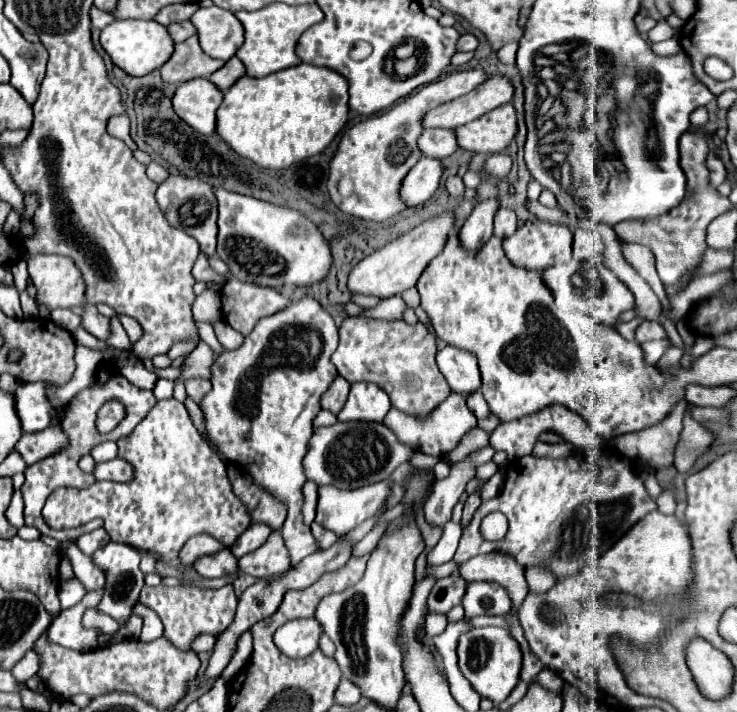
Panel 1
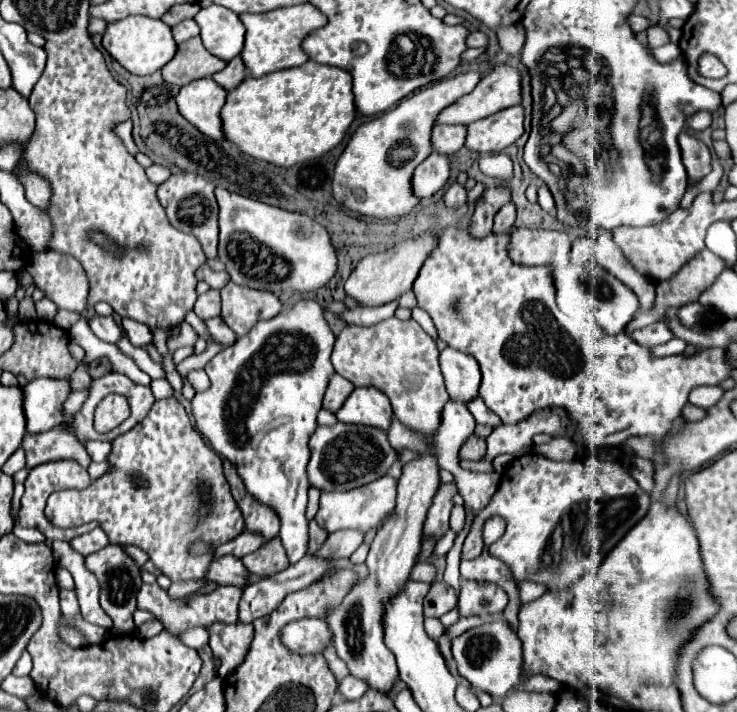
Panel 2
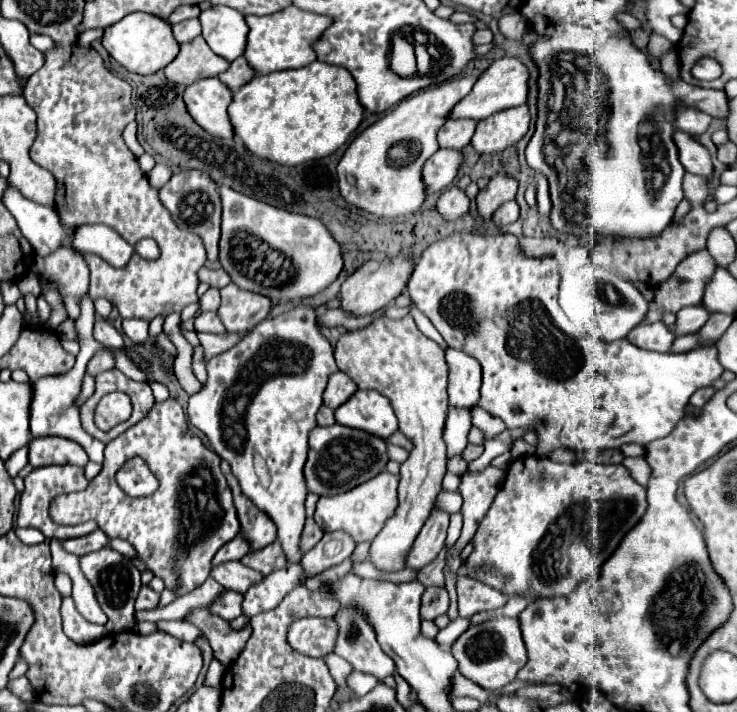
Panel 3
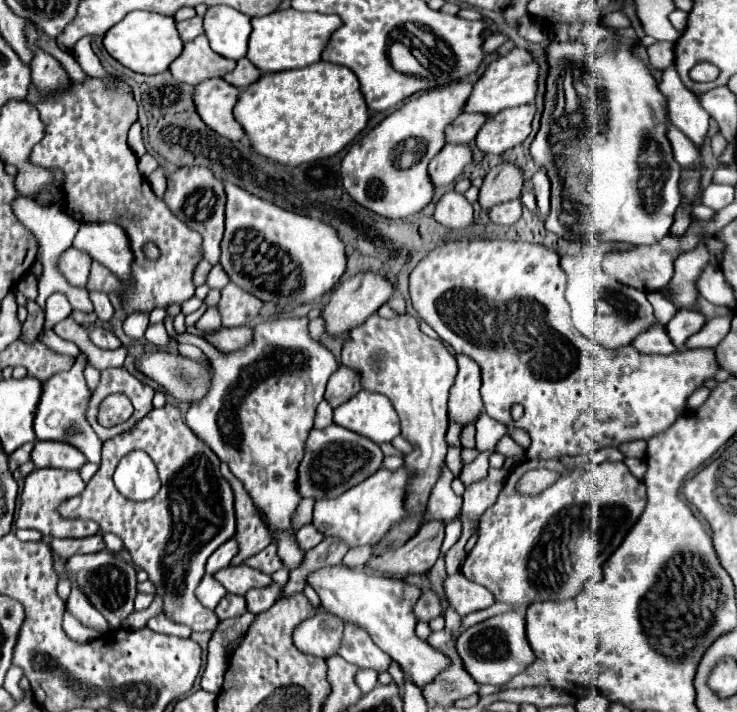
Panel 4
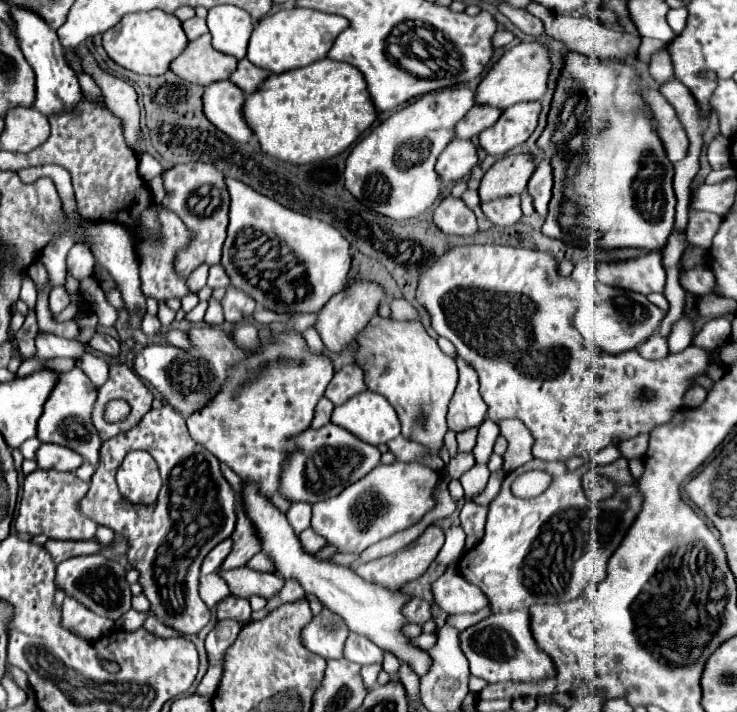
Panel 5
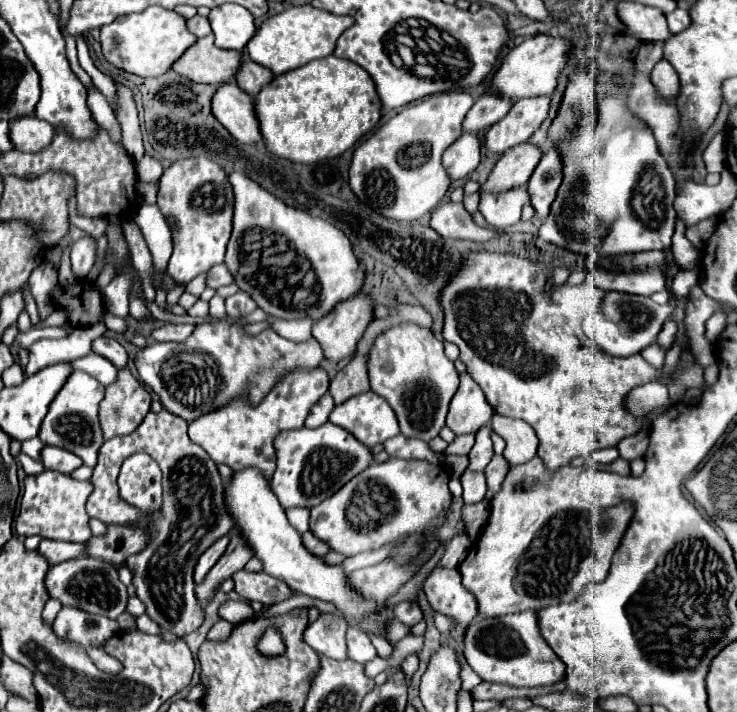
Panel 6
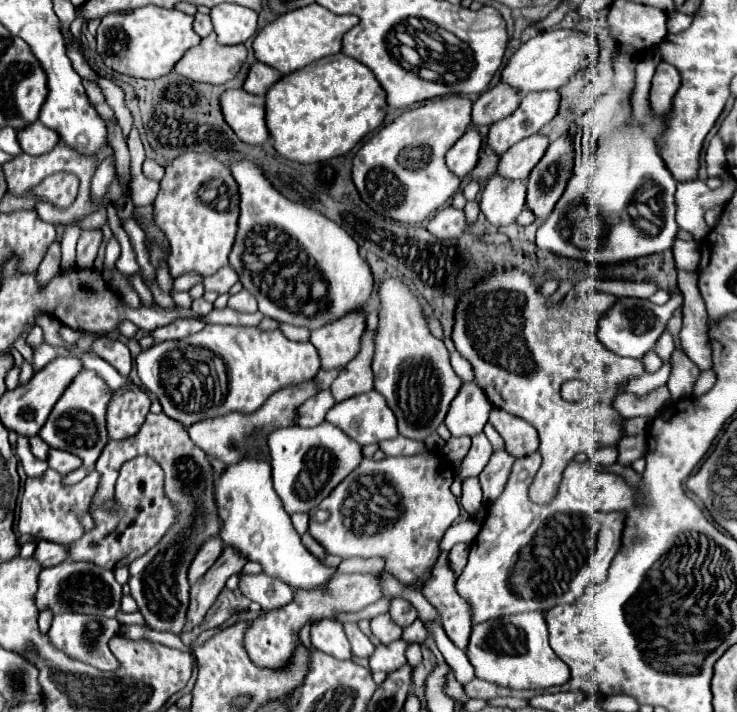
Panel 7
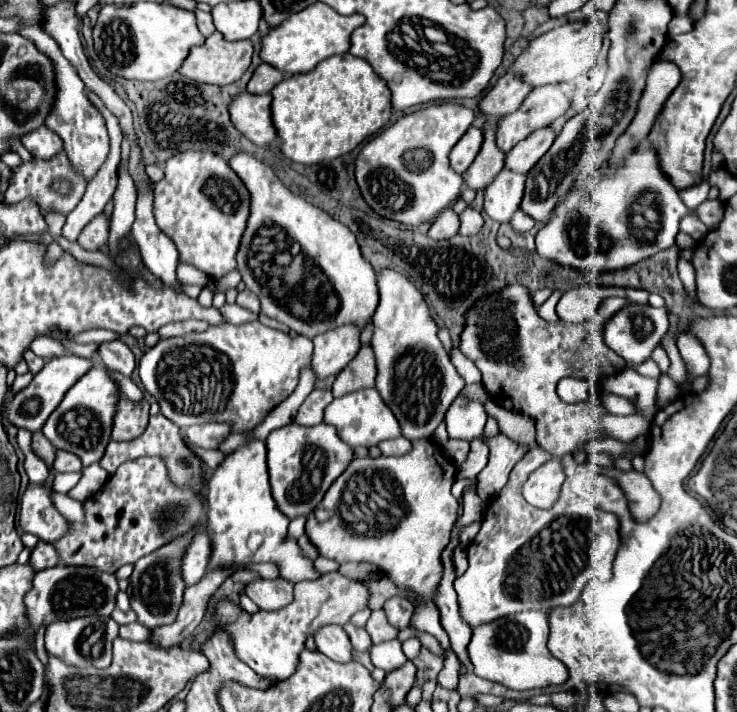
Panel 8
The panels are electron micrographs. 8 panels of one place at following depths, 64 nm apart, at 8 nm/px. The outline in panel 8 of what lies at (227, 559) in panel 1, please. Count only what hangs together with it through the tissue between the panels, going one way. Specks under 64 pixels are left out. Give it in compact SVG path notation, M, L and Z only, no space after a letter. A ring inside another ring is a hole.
M284 578L256 580L246 584L246 594L260 610L282 610L294 600L294 584Z

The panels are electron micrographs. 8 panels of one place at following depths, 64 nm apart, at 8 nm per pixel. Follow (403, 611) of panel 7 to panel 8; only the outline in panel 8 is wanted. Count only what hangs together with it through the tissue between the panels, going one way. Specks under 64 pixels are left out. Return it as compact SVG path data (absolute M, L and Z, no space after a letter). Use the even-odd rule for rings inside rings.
M392 596L392 598L388 598L384 602L384 608L382 610L384 610L388 622L394 628L402 630L402 628L406 628L410 624L410 616L412 616L414 606L406 598L402 598L402 596Z

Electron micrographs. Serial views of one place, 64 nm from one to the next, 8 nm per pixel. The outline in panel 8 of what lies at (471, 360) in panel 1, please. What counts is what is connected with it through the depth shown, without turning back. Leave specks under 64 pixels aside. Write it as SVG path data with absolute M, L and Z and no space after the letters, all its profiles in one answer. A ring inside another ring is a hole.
M458 396L446 412L446 426L450 438L456 440L476 440L484 432L486 410L480 402L470 402L464 396Z

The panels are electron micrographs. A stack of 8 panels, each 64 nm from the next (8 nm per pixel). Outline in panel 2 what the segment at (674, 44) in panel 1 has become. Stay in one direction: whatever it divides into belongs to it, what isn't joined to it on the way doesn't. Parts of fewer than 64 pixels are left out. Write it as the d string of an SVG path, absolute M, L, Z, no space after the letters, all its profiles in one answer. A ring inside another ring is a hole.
M666 44L666 46L660 46L660 48L656 48L654 52L654 58L660 62L660 64L672 64L674 60L678 60L680 58L680 48L676 46L676 44Z

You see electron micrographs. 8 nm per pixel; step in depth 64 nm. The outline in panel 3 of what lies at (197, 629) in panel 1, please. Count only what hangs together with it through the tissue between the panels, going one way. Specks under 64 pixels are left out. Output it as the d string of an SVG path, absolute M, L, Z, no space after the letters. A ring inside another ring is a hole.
M142 586L136 599L136 610L154 610L158 604L158 598L160 596L154 590L150 590L148 586ZM226 590L214 600L214 604L210 606L210 612L218 614L224 620L232 620L232 618L242 614L242 600L244 600L242 594Z

